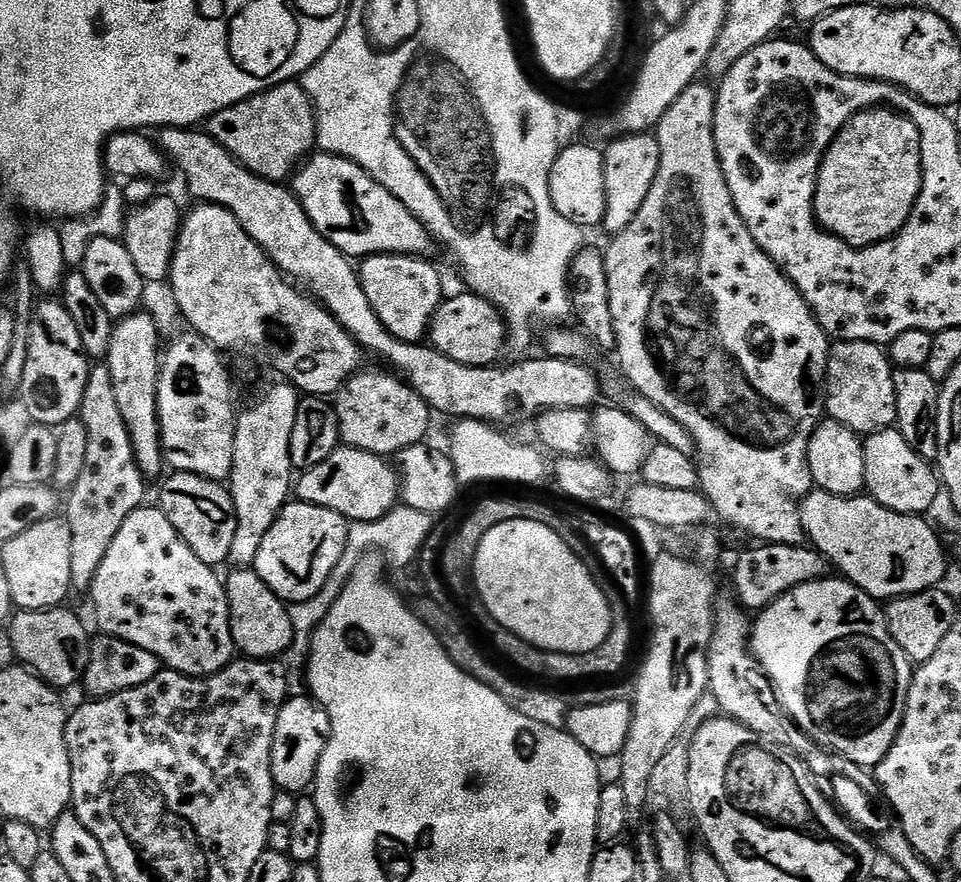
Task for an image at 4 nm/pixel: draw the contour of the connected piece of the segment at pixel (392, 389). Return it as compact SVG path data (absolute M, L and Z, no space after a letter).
M361 370L349 378L334 397L340 438L347 447L392 458L427 437L424 435L428 432L428 423L434 419L434 413L428 403L399 375L391 371L368 371Z

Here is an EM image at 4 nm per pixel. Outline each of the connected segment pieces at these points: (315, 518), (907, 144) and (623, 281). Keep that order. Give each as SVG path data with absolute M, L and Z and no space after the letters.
M289 502L278 514L270 534L258 546L254 570L278 598L289 605L314 598L330 578L330 570L338 566L338 558L348 545L349 521L334 510L303 502Z
M883 106L865 109L840 129L816 176L813 215L823 231L855 248L900 232L921 190L921 135L914 122Z
M694 82L666 110L666 114L654 129L654 135L660 147L660 165L654 178L654 186L650 186L650 194L646 194L646 202L642 202L642 210L626 226L626 230L615 233L611 237L612 245L604 252L606 262L606 278L610 286L610 314L614 318L614 334L616 335L615 359L620 359L620 368L629 380L631 387L640 392L654 406L662 406L674 422L686 426L690 438L696 443L698 471L700 473L699 491L708 499L711 511L716 512L728 524L733 524L740 532L753 536L753 541L765 544L799 544L805 543L804 527L800 517L800 499L813 491L812 475L808 469L808 443L814 430L825 415L824 406L824 375L828 369L828 353L830 337L824 333L822 326L816 321L811 306L802 298L802 294L788 281L788 276L772 261L754 242L754 234L742 222L738 210L734 206L734 198L730 194L730 186L726 186L726 174L722 174L720 159L716 153L714 142L714 110L716 109L716 93L713 85Z

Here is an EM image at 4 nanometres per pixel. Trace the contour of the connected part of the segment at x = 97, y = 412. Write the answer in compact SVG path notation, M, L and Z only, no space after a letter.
M107 366L93 367L88 373L86 390L80 403L79 420L86 426L88 446L86 466L78 482L66 496L66 519L70 526L70 578L72 587L78 593L87 593L92 587L98 568L114 542L114 534L122 530L122 522L130 518L135 508L141 507L144 500L146 477L136 464L134 446L122 420L122 410L118 410L118 397L114 394L114 382Z

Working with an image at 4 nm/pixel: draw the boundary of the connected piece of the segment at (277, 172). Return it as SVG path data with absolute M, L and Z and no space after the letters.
M300 82L279 84L217 112L206 128L239 164L277 182L287 181L317 147L316 105Z

